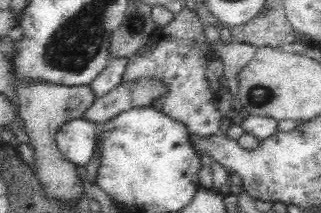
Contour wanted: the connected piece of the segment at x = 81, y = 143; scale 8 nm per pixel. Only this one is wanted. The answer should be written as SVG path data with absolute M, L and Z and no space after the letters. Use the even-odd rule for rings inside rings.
M77 118L56 129L56 144L62 156L75 165L86 165L96 147L99 125Z

